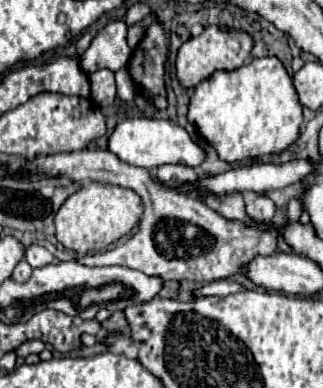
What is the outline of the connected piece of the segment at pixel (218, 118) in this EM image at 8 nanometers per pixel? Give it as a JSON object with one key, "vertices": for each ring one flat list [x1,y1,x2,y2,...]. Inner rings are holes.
{"vertices":[[263,56,237,70,217,70,197,84,189,104,189,122,215,146,221,160,239,162,263,154,279,154,291,146,299,138,303,112,281,60,277,56]]}

